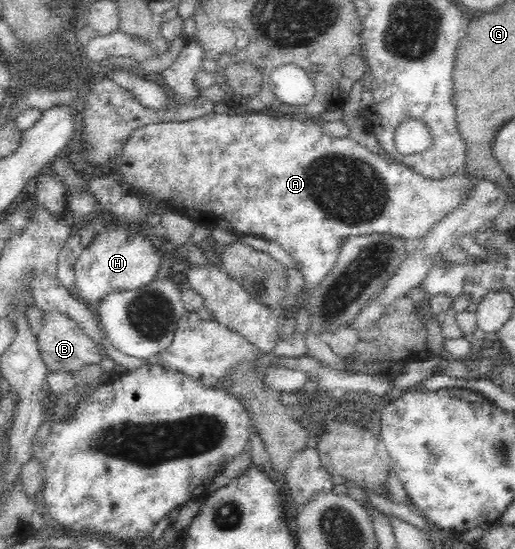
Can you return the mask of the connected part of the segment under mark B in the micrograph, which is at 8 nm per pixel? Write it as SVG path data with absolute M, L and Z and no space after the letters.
M58 309L43 311L36 336L41 357L44 359L48 371L68 370L76 372L85 365L99 364L104 356L104 352L97 343L77 326L77 322L71 319L67 313Z

